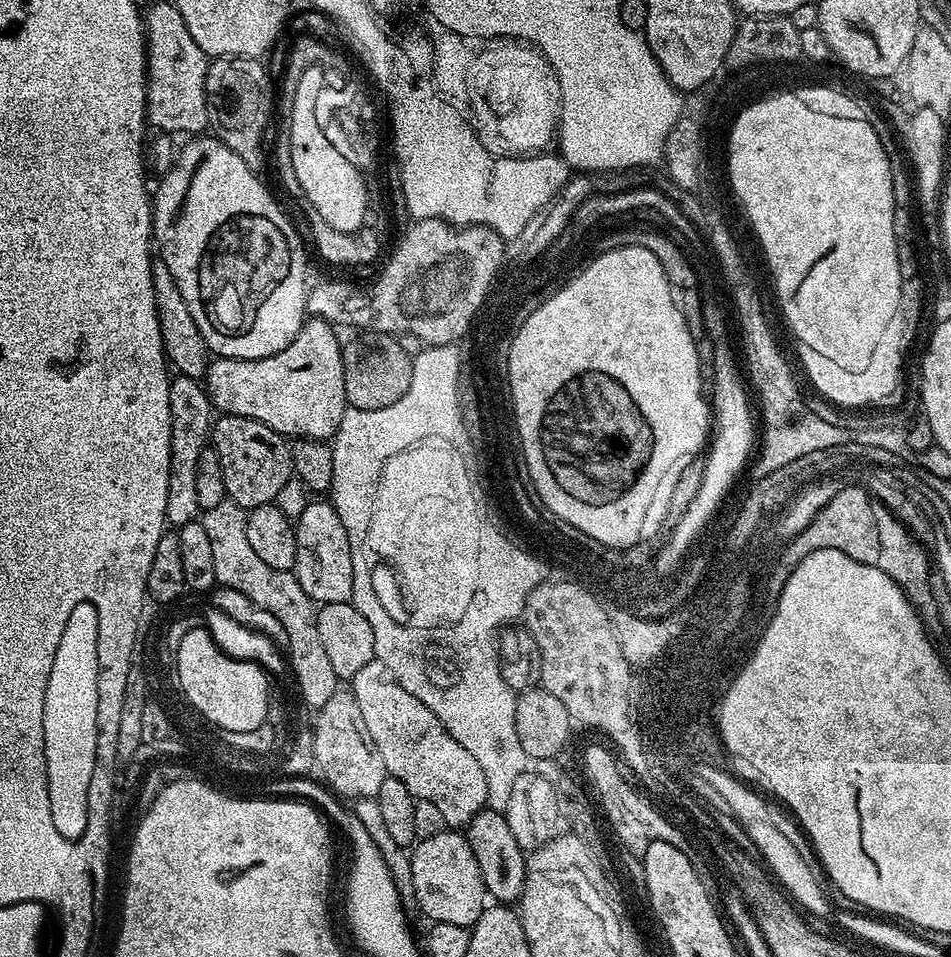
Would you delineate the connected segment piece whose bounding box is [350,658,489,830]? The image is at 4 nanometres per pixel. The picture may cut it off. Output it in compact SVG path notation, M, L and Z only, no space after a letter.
M373 658L354 678L350 681L350 691L352 697L358 702L358 710L362 710L362 722L366 722L366 730L378 750L382 754L385 773L410 790L410 794L418 800L431 802L440 813L442 818L453 829L463 829L489 803L488 791L486 790L486 776L482 774L482 766L478 766L478 761L466 746L462 746L456 739L448 733L446 726L436 715L429 710L414 694L402 690L400 683L390 674L390 670L381 660Z

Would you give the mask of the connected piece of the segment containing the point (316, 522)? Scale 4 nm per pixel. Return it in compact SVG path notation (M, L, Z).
M310 502L300 517L294 521L296 530L296 566L298 586L317 605L343 604L351 601L354 566L350 542L346 538L346 526L333 510L331 503Z

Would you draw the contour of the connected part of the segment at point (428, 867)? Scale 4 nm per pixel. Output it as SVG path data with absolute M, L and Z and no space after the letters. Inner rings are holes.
M445 830L442 834L434 834L434 838L419 841L411 849L410 855L419 911L424 911L429 921L438 924L454 922L454 926L471 929L485 910L486 893L467 835L456 830Z

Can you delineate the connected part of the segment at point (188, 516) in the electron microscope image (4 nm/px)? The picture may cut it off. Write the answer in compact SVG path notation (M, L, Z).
M176 374L171 377L170 386L170 490L166 490L166 521L169 525L179 526L188 524L201 515L202 509L198 506L198 458L209 447L210 433L214 423L214 409L212 399L208 397L207 387L194 378Z

